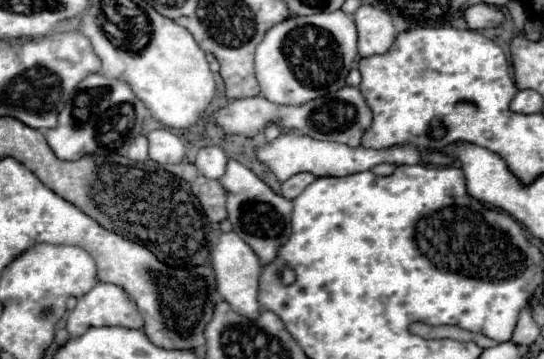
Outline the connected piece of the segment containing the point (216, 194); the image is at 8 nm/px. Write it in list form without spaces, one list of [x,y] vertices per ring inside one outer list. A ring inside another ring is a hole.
[[[200,175],[192,183],[192,193],[198,197],[198,201],[210,221],[226,219],[226,191],[218,185],[218,181],[206,179]]]

